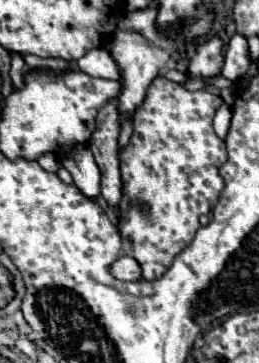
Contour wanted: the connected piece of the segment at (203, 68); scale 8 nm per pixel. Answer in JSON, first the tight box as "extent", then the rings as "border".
{"extent":[190,37,222,77],"border":[[[218,37],[208,39],[196,47],[196,55],[190,61],[190,75],[194,77],[214,77],[222,69],[222,41]]]}

